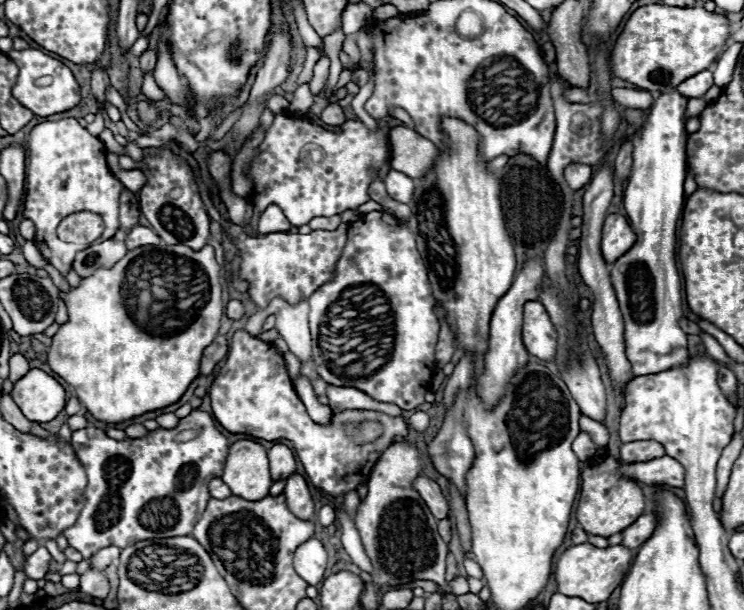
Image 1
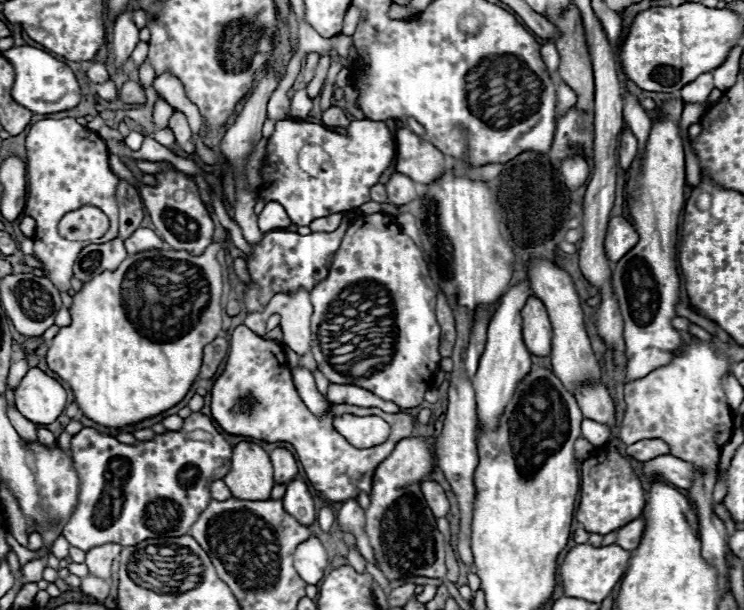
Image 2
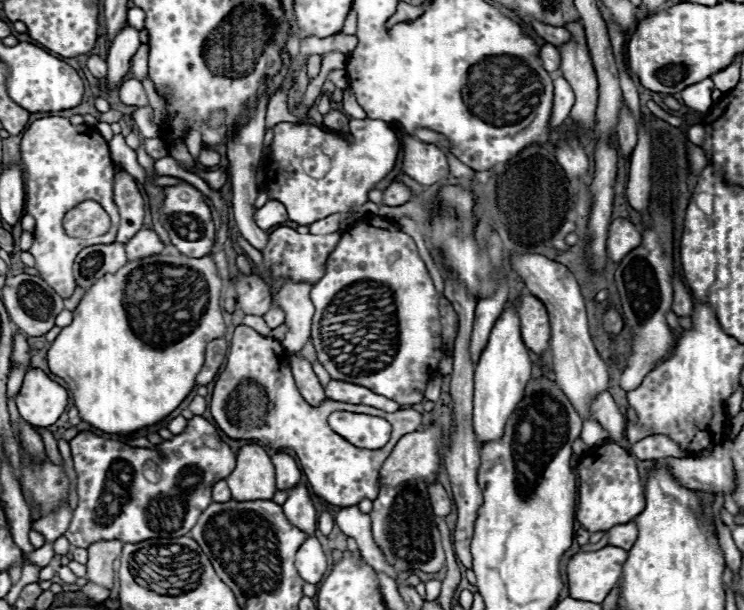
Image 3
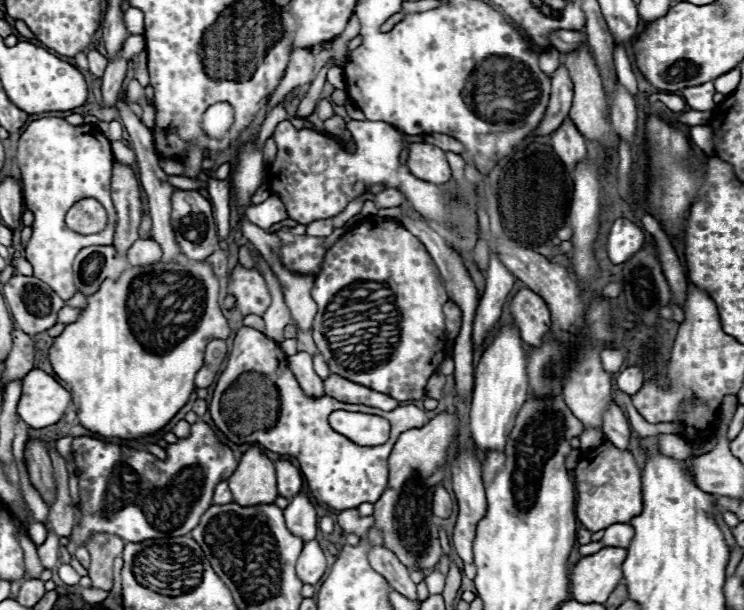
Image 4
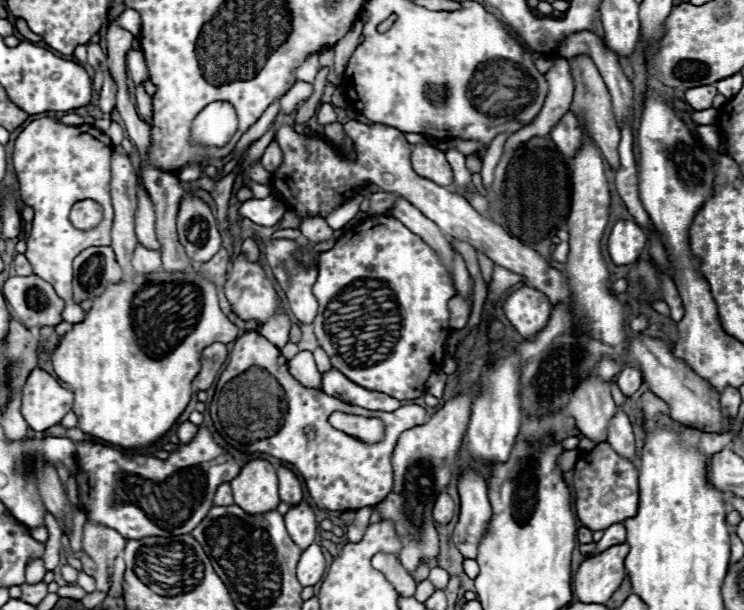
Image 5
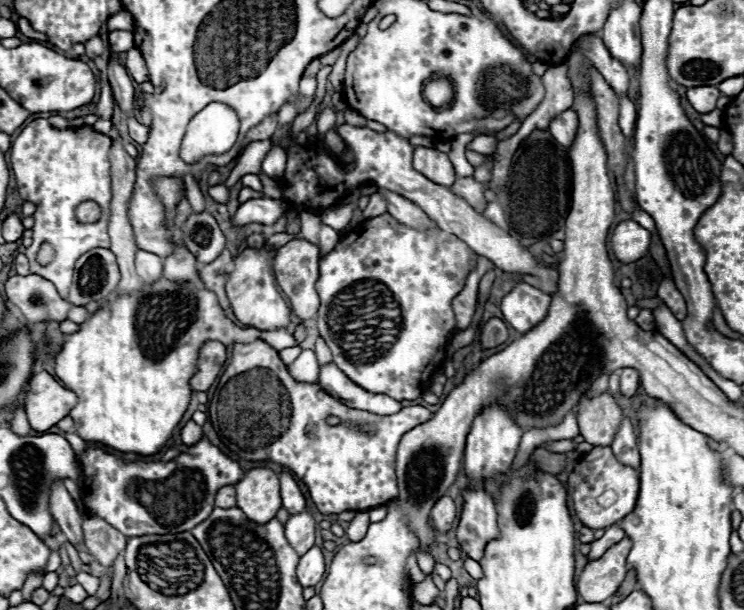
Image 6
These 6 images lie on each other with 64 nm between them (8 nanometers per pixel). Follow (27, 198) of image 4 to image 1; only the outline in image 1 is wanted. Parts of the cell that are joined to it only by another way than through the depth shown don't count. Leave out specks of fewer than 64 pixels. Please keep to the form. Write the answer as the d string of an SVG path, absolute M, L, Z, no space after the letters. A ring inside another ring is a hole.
M64 118L56 122L42 122L36 124L28 136L28 164L26 164L26 184L22 214L24 218L30 218L36 224L36 246L40 254L46 258L48 264L52 264L62 276L66 276L72 268L76 252L80 252L82 244L68 244L62 242L56 236L56 226L60 220L68 214L90 210L104 218L104 234L100 240L110 240L119 228L119 205L120 194L124 189L123 184L108 170L106 164L106 146L92 136L86 128L78 124L74 118Z

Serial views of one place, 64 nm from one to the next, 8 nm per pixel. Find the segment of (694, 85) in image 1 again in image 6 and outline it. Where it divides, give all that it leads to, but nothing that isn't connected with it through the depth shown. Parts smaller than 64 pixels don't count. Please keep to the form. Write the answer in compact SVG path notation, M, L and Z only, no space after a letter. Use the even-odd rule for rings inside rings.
M698 86L698 88L690 88L686 92L690 104L694 106L696 112L700 114L708 114L716 108L716 100L722 96L720 90L716 86Z

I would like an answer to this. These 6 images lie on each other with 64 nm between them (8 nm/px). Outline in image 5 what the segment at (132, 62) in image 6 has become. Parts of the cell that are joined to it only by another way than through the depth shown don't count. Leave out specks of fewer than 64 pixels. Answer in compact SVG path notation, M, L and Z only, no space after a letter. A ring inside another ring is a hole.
M130 50L128 56L126 56L126 70L130 74L130 78L140 84L148 78L148 68L146 68L146 62L144 62L144 54L140 50Z

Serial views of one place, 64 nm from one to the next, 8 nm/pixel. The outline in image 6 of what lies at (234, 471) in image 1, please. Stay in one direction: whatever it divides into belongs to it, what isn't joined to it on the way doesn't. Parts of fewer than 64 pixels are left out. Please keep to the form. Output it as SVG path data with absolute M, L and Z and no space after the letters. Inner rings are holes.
M254 468L234 486L238 508L248 520L268 524L282 508L278 474L270 468Z

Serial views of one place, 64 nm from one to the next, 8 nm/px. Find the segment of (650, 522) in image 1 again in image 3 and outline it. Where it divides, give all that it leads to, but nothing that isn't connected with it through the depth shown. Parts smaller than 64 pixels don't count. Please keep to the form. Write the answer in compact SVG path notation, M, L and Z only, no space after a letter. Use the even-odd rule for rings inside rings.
M634 522L618 524L618 526L612 526L608 530L608 544L624 548L624 550L630 550L632 544L636 542L636 536L638 536L638 528L636 528Z

